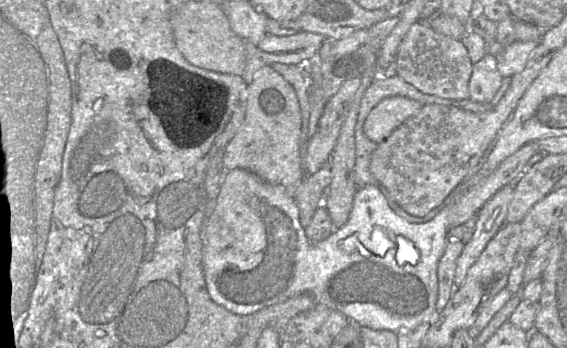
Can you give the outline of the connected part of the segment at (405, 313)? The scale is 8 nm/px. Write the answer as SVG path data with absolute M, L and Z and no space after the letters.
M234 169L224 173L218 188L215 208L209 218L203 224L203 257L202 264L207 285L207 291L211 299L238 316L247 316L264 308L282 303L301 294L309 294L316 304L344 314L351 323L360 327L374 330L389 330L393 332L408 331L422 323L431 322L436 314L436 302L438 298L437 267L445 250L445 240L450 229L450 206L443 208L433 219L426 223L411 223L397 215L389 206L387 199L375 185L358 187L349 218L342 228L334 229L333 233L324 241L311 242L305 234L305 228L300 223L299 209L292 195L282 186L264 182L253 173Z

